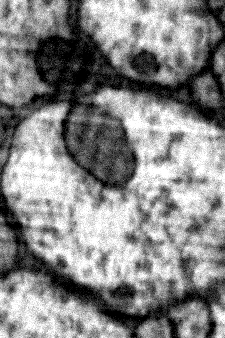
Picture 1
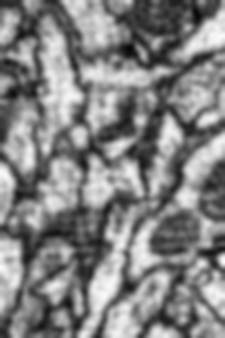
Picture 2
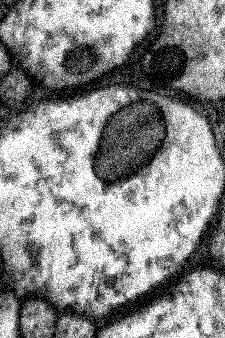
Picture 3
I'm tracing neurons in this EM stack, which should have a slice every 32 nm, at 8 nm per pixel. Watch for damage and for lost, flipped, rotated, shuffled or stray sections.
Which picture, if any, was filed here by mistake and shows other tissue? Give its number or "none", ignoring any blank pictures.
2

